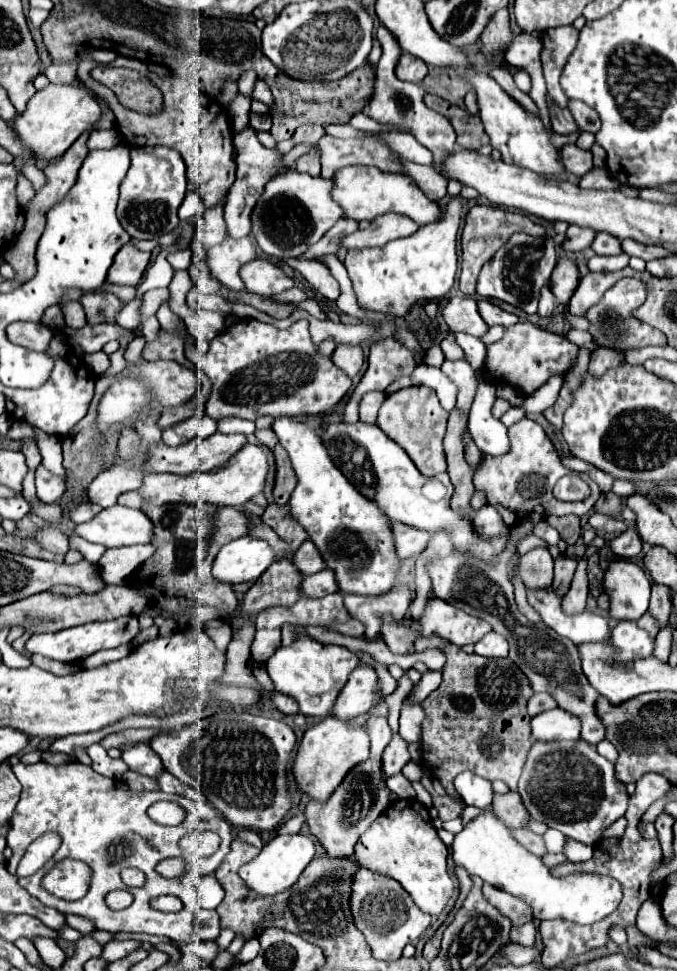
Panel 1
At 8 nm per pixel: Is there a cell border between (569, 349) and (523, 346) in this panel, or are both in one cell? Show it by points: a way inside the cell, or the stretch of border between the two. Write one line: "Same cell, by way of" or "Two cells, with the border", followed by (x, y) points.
Same cell, by way of (546, 347)

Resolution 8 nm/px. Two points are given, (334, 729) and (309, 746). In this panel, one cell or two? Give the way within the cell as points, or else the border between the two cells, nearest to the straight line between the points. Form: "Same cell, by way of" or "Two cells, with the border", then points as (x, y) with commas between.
Same cell, by way of (322, 742)

